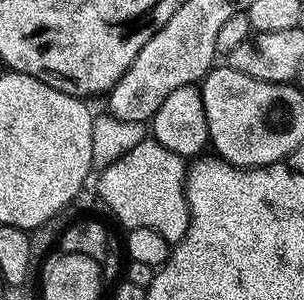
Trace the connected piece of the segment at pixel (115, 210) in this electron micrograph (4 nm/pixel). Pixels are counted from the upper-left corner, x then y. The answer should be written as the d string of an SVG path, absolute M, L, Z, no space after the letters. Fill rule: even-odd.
M146 138L114 164L100 171L97 192L109 207L110 214L122 224L122 229L156 230L172 246L181 241L189 225L189 209L183 189L186 171L182 157L159 146L157 140Z

